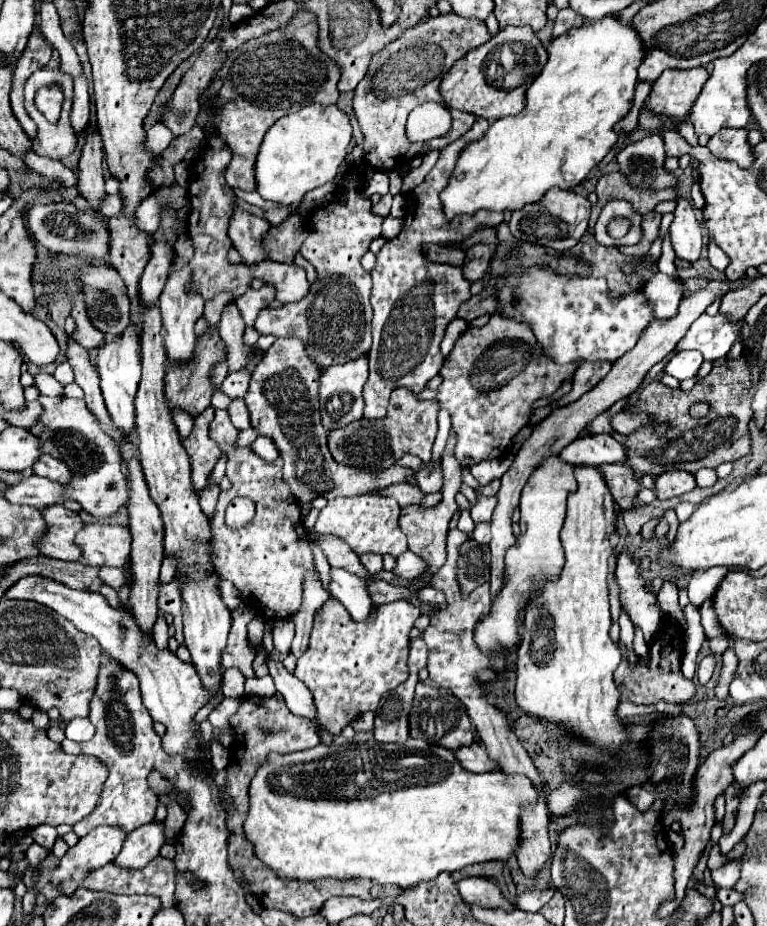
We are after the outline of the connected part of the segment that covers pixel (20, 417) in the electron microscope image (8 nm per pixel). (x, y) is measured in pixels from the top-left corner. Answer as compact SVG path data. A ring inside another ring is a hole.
M32 401L32 403L26 403L24 409L10 411L10 415L6 415L6 417L8 417L8 423L30 429L38 421L38 413L42 413L42 405L38 401Z

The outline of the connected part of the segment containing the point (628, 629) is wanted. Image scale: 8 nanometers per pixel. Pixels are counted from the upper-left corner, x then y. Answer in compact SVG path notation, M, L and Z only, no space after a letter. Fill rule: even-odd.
M624 609L620 611L620 619L618 619L618 623L620 623L620 639L622 639L622 643L624 643L624 645L626 645L626 649L628 649L628 661L630 661L630 663L634 663L634 661L636 661L634 651L632 651L634 625L630 623L630 617L626 615L626 611L624 611Z

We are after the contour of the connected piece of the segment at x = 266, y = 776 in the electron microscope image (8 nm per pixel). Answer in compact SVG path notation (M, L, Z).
M408 739L402 745L396 743L378 743L378 741L364 741L364 743L346 743L340 745L338 741L332 745L316 745L310 751L298 751L298 753L286 753L286 755L270 755L270 759L258 769L256 777L252 779L250 785L250 811L244 821L244 831L246 837L254 843L254 851L262 863L272 867L282 879L302 879L302 881L314 881L320 877L336 877L336 879L348 879L348 877L364 877L380 885L396 885L400 889L410 889L418 885L420 881L430 881L436 879L442 871L454 873L460 871L468 865L474 863L486 863L486 861L508 861L512 855L516 855L520 847L520 835L522 835L522 813L532 811L534 803L544 797L546 809L550 817L570 817L570 815L580 815L582 811L594 813L598 817L598 827L600 831L608 831L610 823L614 823L614 815L610 811L610 801L604 799L602 795L588 795L588 791L572 781L564 781L556 787L548 785L542 781L540 787L532 783L532 779L526 779L526 775L506 775L504 771L488 771L488 773L470 773L466 771L456 755L450 749L438 747L438 745L428 745L426 741L416 741Z

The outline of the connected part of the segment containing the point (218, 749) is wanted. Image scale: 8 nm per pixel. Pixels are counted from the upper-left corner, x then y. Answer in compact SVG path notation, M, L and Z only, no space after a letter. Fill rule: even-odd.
M218 737L212 739L212 743L210 743L210 755L212 755L212 765L216 771L224 769L230 763L230 753L228 753L228 749L224 749L224 745L218 741Z

